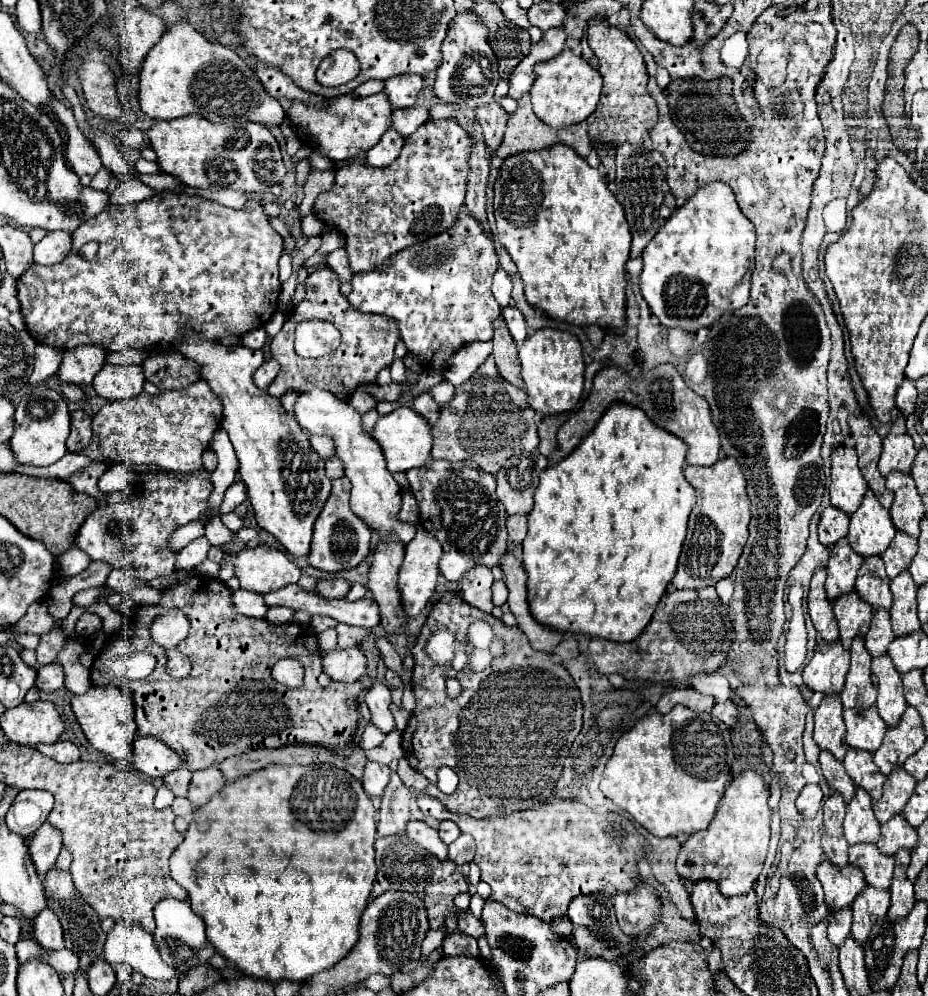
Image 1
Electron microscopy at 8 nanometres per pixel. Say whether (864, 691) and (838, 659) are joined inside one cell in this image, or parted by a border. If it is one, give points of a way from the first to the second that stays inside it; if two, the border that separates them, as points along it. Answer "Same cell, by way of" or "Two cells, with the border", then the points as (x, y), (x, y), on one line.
Two cells, with the border (839, 695), (842, 693), (842, 690), (844, 689), (846, 676), (849, 672), (849, 665), (851, 662), (850, 651)

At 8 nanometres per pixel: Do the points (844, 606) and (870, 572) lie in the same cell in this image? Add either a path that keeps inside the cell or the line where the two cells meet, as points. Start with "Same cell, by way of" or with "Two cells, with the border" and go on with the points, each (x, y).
Two cells, with the border (855, 591), (862, 597), (862, 600), (865, 600), (868, 604), (870, 604), (870, 606), (872, 606), (872, 608), (875, 611)

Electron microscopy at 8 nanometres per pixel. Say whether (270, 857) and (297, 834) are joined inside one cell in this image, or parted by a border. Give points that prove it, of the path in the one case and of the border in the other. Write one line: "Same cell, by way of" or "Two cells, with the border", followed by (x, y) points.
Same cell, by way of (278, 850), (284, 837)

